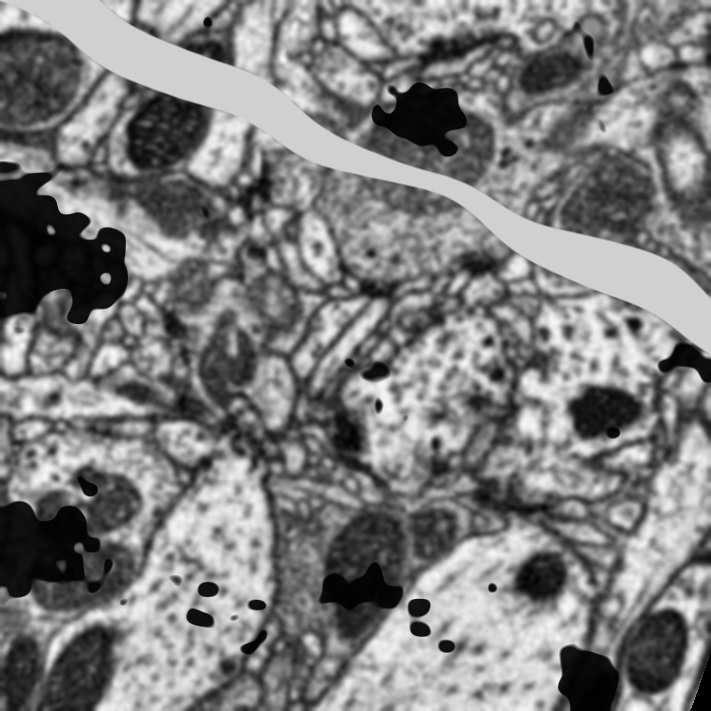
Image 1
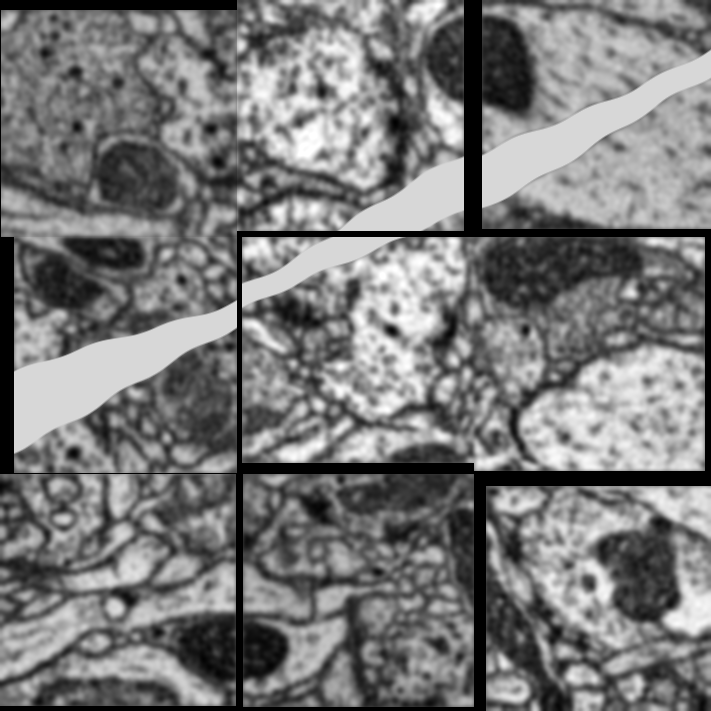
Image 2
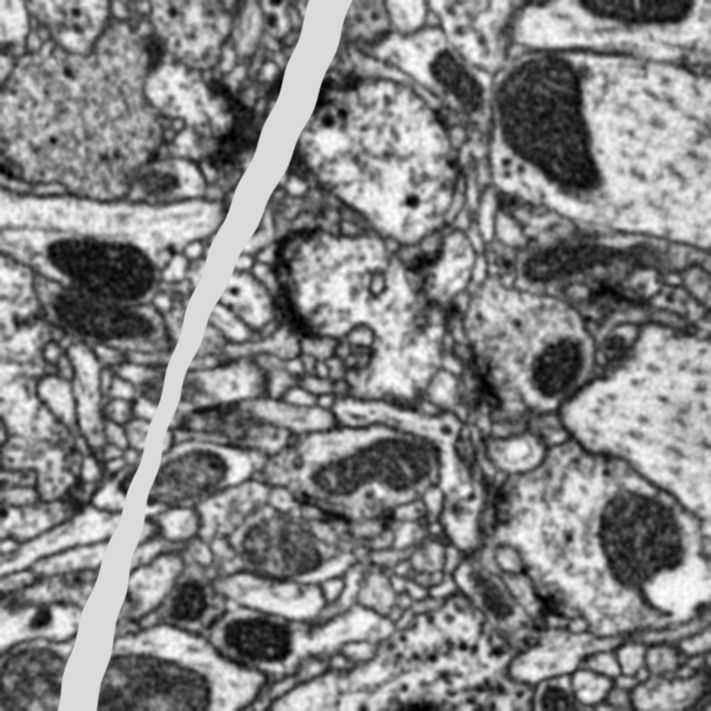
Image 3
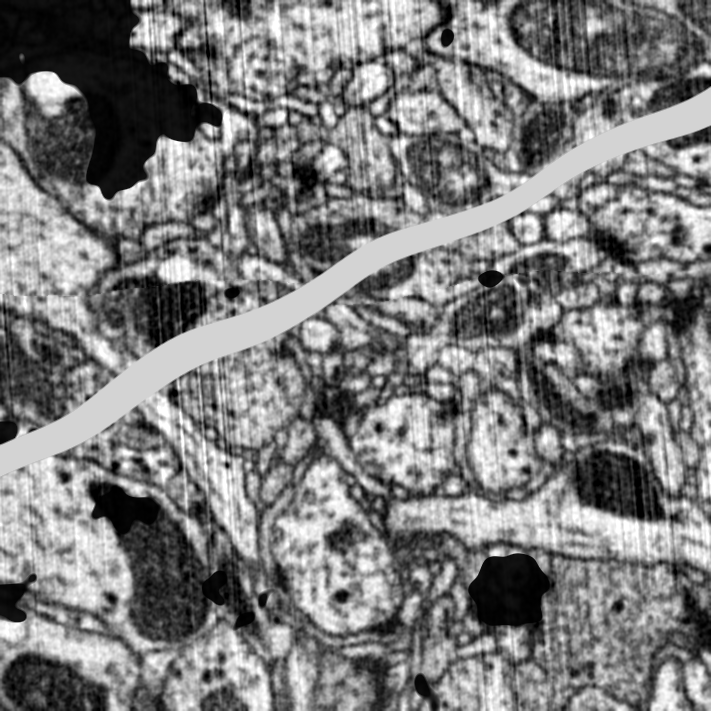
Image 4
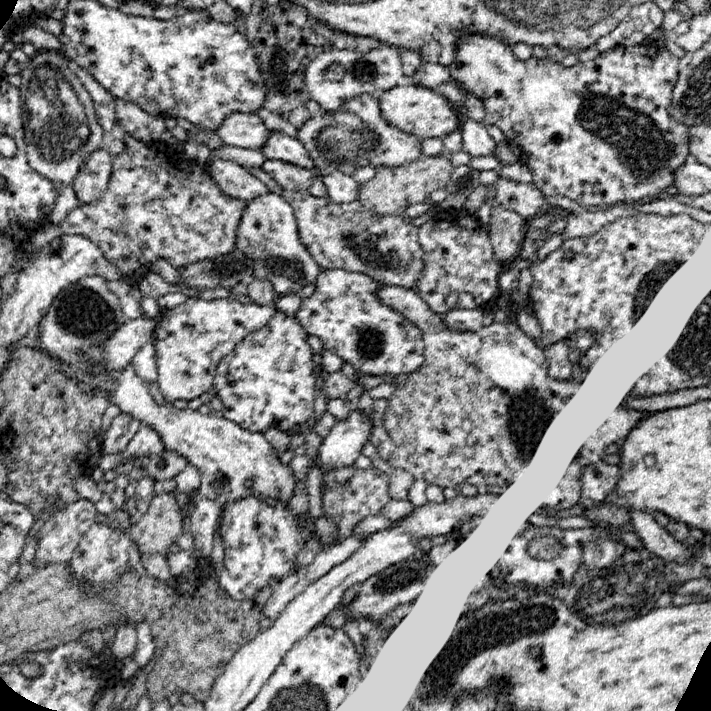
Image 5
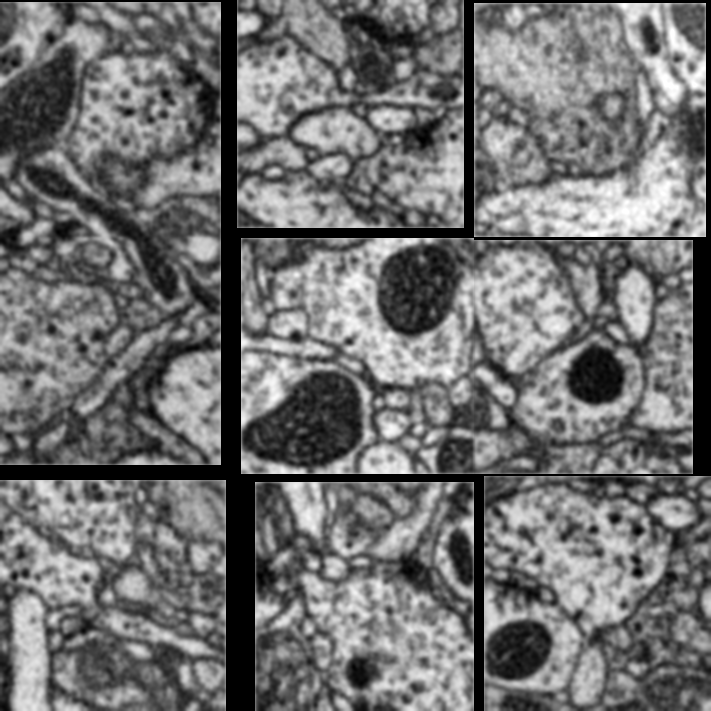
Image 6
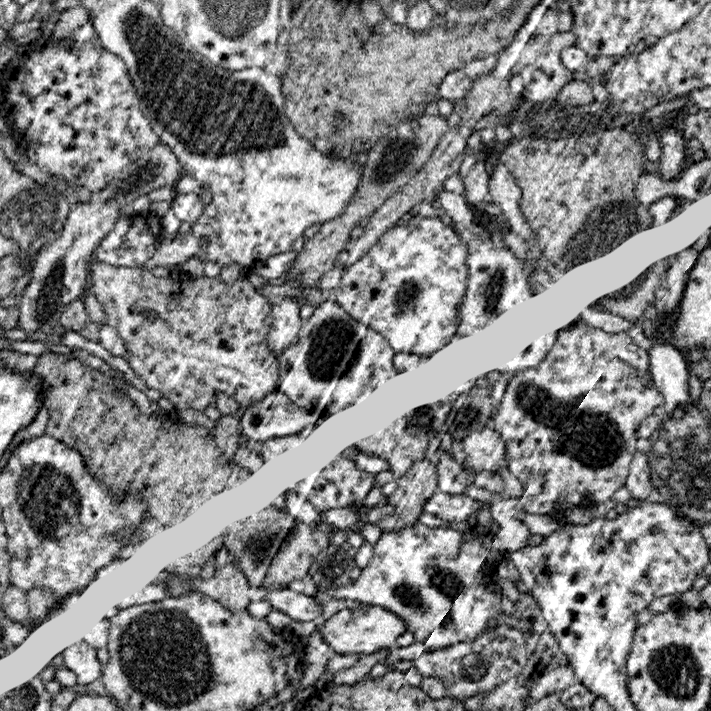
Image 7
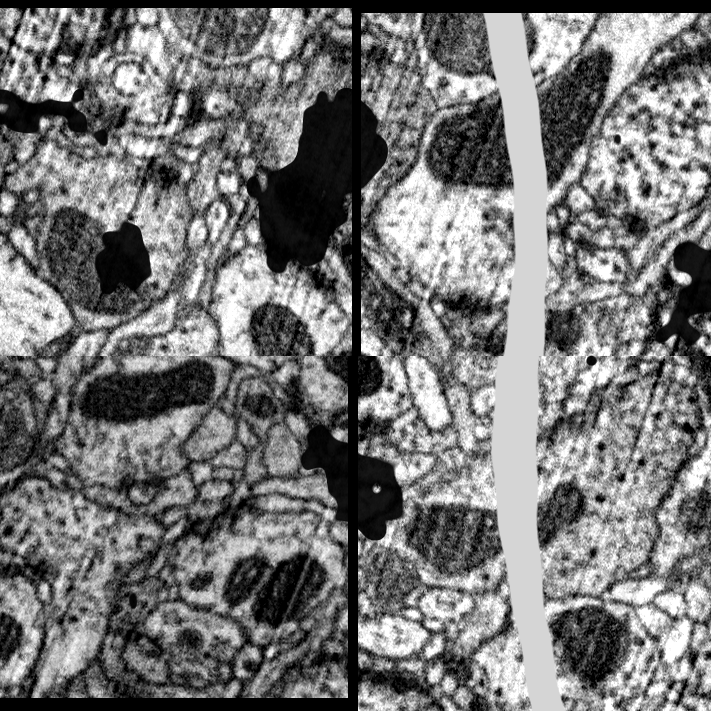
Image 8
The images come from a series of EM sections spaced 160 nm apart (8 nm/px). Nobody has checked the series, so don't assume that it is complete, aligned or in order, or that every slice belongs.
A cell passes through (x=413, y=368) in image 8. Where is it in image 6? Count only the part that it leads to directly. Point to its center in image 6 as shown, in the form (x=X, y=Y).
(x=636, y=297)

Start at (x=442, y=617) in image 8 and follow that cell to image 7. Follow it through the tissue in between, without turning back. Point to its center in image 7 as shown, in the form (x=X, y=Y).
(x=293, y=602)

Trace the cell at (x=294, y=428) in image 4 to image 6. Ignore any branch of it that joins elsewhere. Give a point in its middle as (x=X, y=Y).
(x=653, y=207)

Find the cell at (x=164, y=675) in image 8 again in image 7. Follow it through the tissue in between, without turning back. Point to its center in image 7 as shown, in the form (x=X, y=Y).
(x=555, y=680)

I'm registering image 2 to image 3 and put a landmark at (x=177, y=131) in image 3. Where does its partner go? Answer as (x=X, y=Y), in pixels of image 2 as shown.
(x=169, y=119)

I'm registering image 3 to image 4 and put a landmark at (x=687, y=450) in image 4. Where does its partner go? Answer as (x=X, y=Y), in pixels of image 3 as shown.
(x=41, y=316)

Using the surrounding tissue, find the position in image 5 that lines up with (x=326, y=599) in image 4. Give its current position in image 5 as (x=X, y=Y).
(x=260, y=564)

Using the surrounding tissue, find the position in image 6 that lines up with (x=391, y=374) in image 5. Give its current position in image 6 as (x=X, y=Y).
(x=629, y=354)

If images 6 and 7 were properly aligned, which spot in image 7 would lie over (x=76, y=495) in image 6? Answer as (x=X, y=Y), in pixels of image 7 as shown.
(x=627, y=3)

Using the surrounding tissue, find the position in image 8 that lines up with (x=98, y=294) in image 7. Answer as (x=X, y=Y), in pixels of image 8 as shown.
(x=630, y=325)

